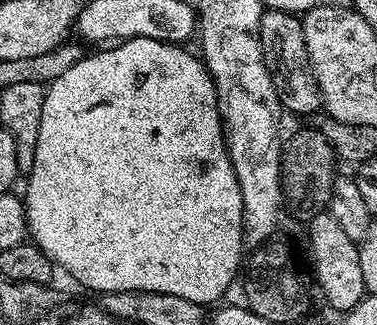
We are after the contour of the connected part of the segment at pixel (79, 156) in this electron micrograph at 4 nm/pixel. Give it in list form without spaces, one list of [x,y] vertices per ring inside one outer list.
[[[136,37],[135,39],[124,39],[115,42],[113,45],[107,46],[105,49],[98,49],[95,55],[90,53],[83,54],[82,59],[76,65],[72,65],[72,69],[68,69],[68,73],[63,73],[61,77],[56,77],[56,81],[52,81],[46,87],[46,96],[44,97],[44,113],[40,115],[40,137],[36,141],[36,157],[34,165],[28,173],[30,179],[26,183],[26,195],[24,194],[24,202],[26,205],[26,229],[29,238],[46,254],[51,263],[62,267],[75,279],[78,283],[83,283],[86,287],[91,287],[97,293],[105,293],[110,291],[151,291],[156,294],[174,294],[176,297],[182,297],[185,301],[194,302],[201,305],[209,305],[208,303],[217,304],[222,294],[230,287],[230,282],[237,280],[240,275],[240,268],[244,263],[244,240],[242,237],[242,194],[240,193],[240,185],[236,181],[236,173],[232,169],[232,161],[226,152],[226,139],[222,136],[222,118],[218,112],[218,94],[214,88],[214,78],[210,72],[206,70],[205,63],[197,54],[194,55],[190,51],[185,51],[185,46],[177,43],[161,43],[155,39],[148,37]]]

